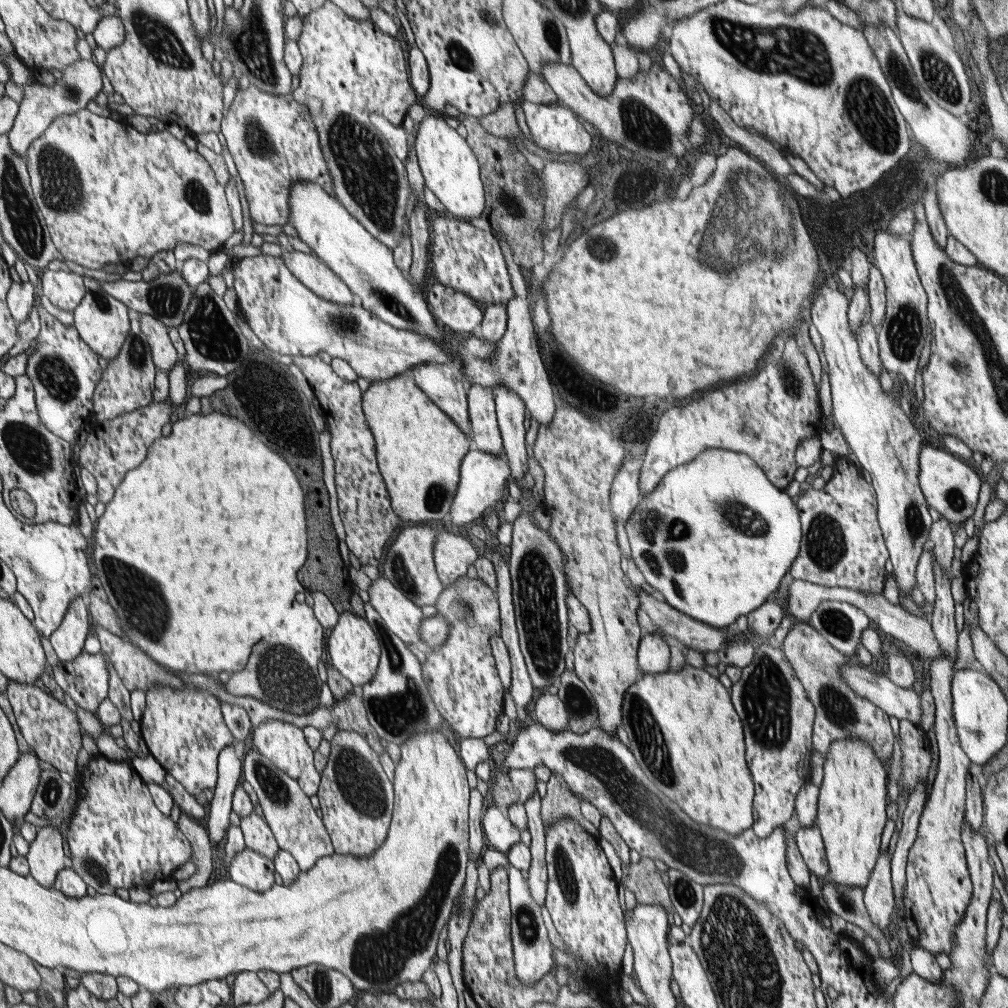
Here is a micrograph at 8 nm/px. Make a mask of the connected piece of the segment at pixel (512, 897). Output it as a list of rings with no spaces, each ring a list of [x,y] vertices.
[[[507,866],[507,878],[509,878],[509,902],[511,902],[511,950],[513,950],[513,968],[515,978],[523,986],[533,986],[541,978],[545,978],[549,972],[553,972],[553,958],[551,958],[551,944],[545,932],[545,926],[541,922],[539,904],[533,902],[533,898],[527,892],[525,878],[519,874],[517,868]]]

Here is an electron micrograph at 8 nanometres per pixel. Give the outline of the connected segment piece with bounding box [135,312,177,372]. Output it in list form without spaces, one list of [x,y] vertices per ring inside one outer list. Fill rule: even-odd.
[[[145,312],[135,314],[135,318],[137,318],[137,326],[139,326],[141,334],[147,340],[147,346],[151,348],[151,352],[155,356],[155,366],[169,372],[175,366],[177,354],[175,354],[169,338],[167,338],[165,326],[157,318],[153,318],[153,316],[145,314]]]

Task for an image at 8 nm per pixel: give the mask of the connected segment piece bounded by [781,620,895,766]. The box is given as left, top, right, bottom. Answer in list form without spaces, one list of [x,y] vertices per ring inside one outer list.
[[[795,620],[785,634],[781,648],[795,676],[799,678],[807,694],[807,700],[815,710],[811,726],[811,750],[825,760],[829,746],[833,742],[855,738],[859,742],[865,742],[871,748],[871,754],[875,754],[875,758],[879,760],[879,764],[885,766],[893,754],[893,744],[895,744],[893,732],[887,722],[887,714],[867,698],[853,692],[853,688],[849,688],[849,684],[843,680],[841,668],[849,666],[847,656],[841,654],[837,648],[833,648],[809,622],[805,624]]]

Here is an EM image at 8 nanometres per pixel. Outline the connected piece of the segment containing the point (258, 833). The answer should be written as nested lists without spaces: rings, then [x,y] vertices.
[[[253,810],[245,818],[239,818],[237,826],[243,832],[243,840],[245,840],[247,848],[251,848],[251,850],[255,850],[267,858],[273,858],[279,852],[279,846],[275,842],[271,828],[263,822],[263,818],[257,810]]]

